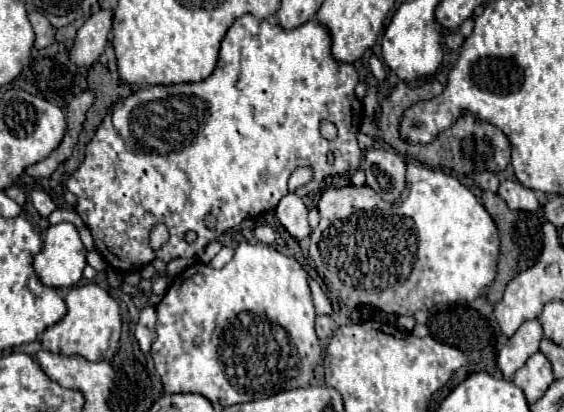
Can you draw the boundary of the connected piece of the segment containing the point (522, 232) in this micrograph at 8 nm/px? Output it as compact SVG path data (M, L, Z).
M484 192L482 202L484 202L486 210L492 214L492 218L494 218L494 222L498 224L498 230L500 230L498 274L496 274L496 280L492 282L492 286L488 288L488 294L486 294L488 302L494 306L502 300L502 294L504 294L510 278L514 278L518 272L530 268L536 262L536 258L540 256L540 252L542 252L542 228L540 228L540 222L536 218L536 214L522 212L522 210L510 210L506 206L506 202L502 202L502 198L498 198L498 194Z

